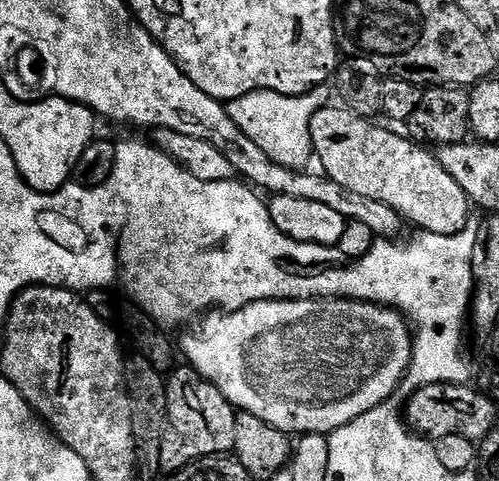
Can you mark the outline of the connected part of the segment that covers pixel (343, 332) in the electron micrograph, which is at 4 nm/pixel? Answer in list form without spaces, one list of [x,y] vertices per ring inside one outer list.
[[[300,298],[297,300],[271,300],[268,302],[253,302],[239,310],[229,312],[210,312],[201,319],[202,330],[190,334],[180,342],[180,350],[186,353],[185,361],[198,371],[201,378],[206,378],[230,402],[243,414],[260,416],[264,424],[272,424],[280,432],[294,435],[324,434],[329,435],[333,430],[344,428],[352,420],[364,416],[372,408],[376,408],[382,402],[387,402],[395,397],[396,391],[401,387],[402,377],[410,367],[412,352],[414,351],[414,334],[412,326],[397,310],[380,306],[377,302],[357,302],[351,298]]]

